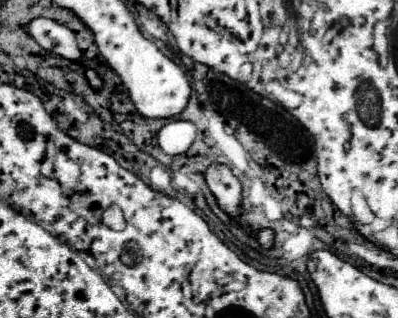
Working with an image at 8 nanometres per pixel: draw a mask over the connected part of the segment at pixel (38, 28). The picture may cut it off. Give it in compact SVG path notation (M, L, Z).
M36 18L26 26L28 34L48 52L54 52L66 60L80 62L82 52L78 50L74 32L54 20L48 18Z

